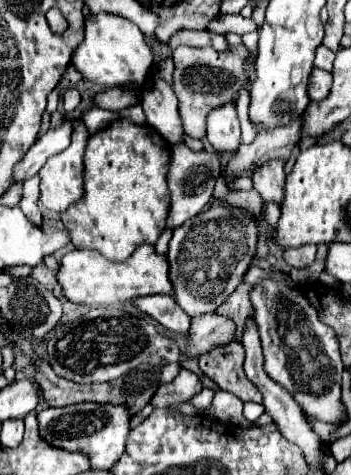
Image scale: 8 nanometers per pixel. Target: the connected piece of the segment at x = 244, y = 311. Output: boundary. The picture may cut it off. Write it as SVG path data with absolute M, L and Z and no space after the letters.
M241 284L241 286L221 304L221 308L217 310L217 314L229 316L229 318L237 324L237 340L241 340L241 332L243 332L243 326L245 326L245 318L253 314L253 308L251 308L251 302L249 302L249 290L251 290L249 284Z

